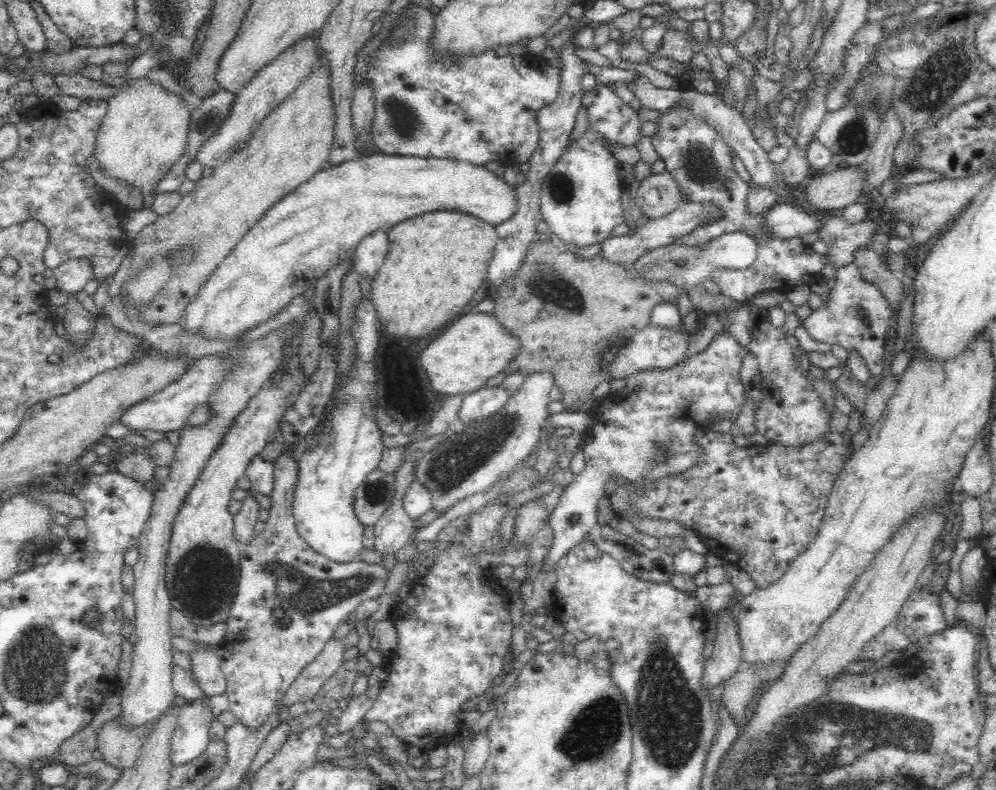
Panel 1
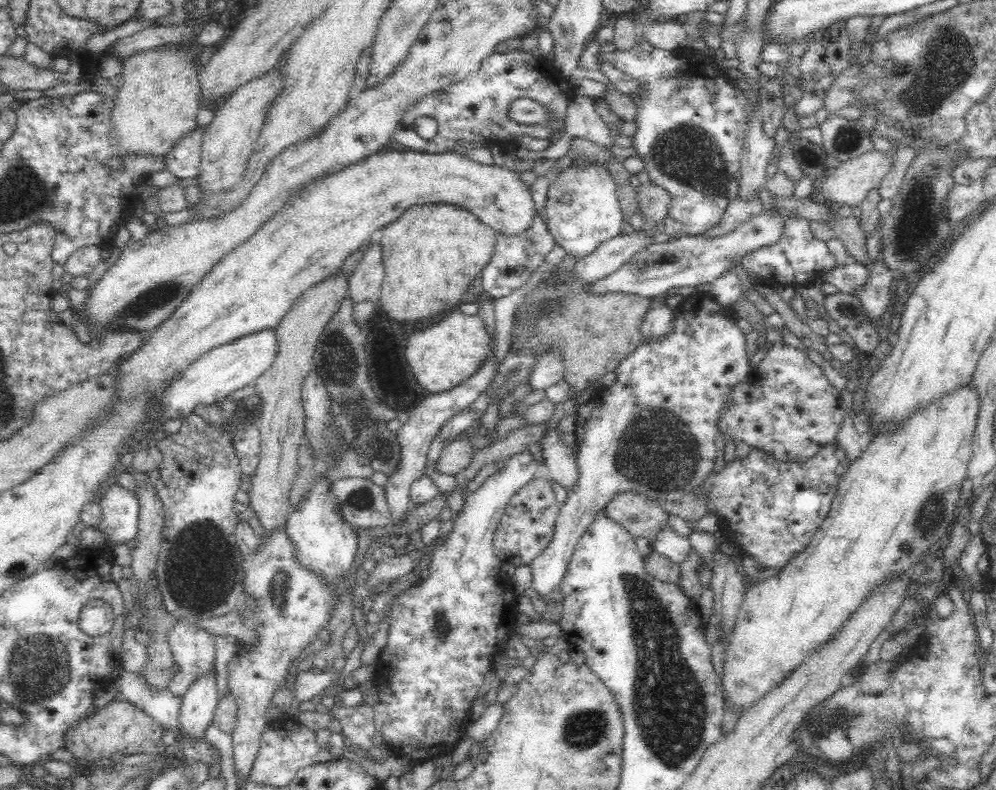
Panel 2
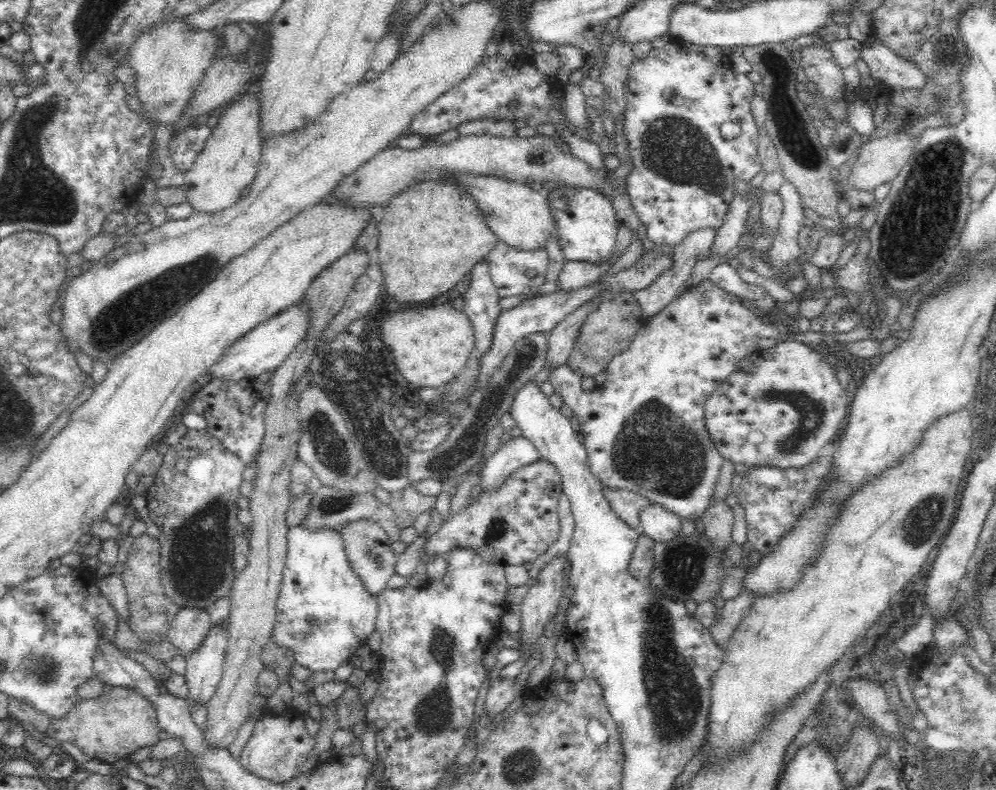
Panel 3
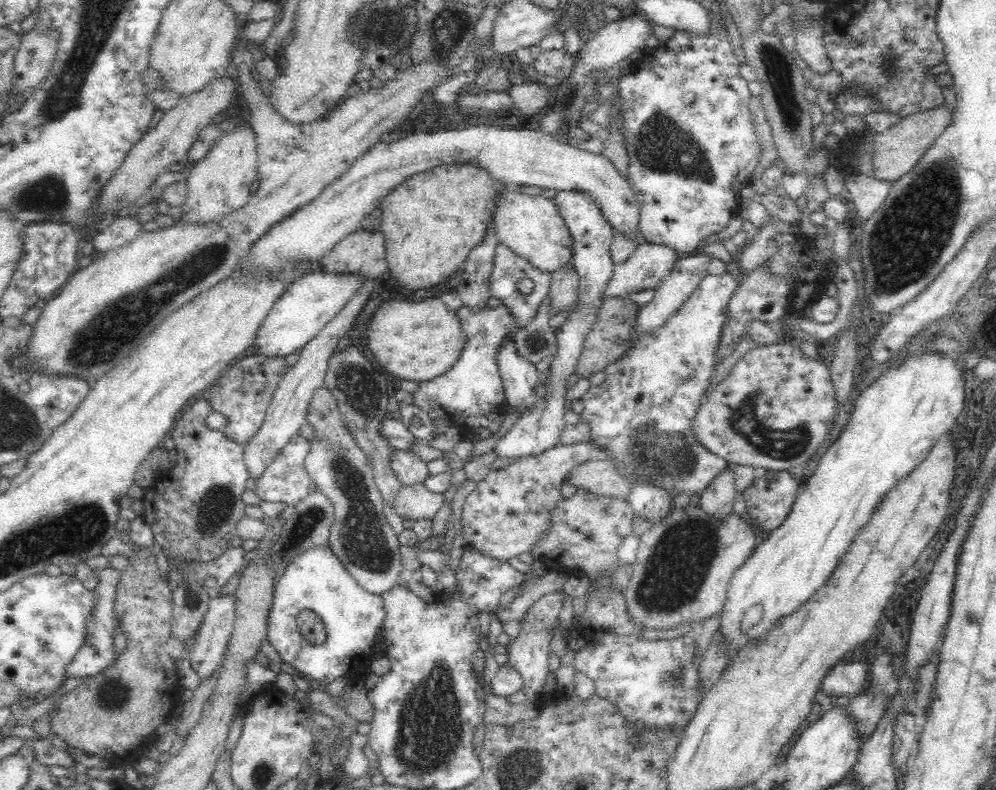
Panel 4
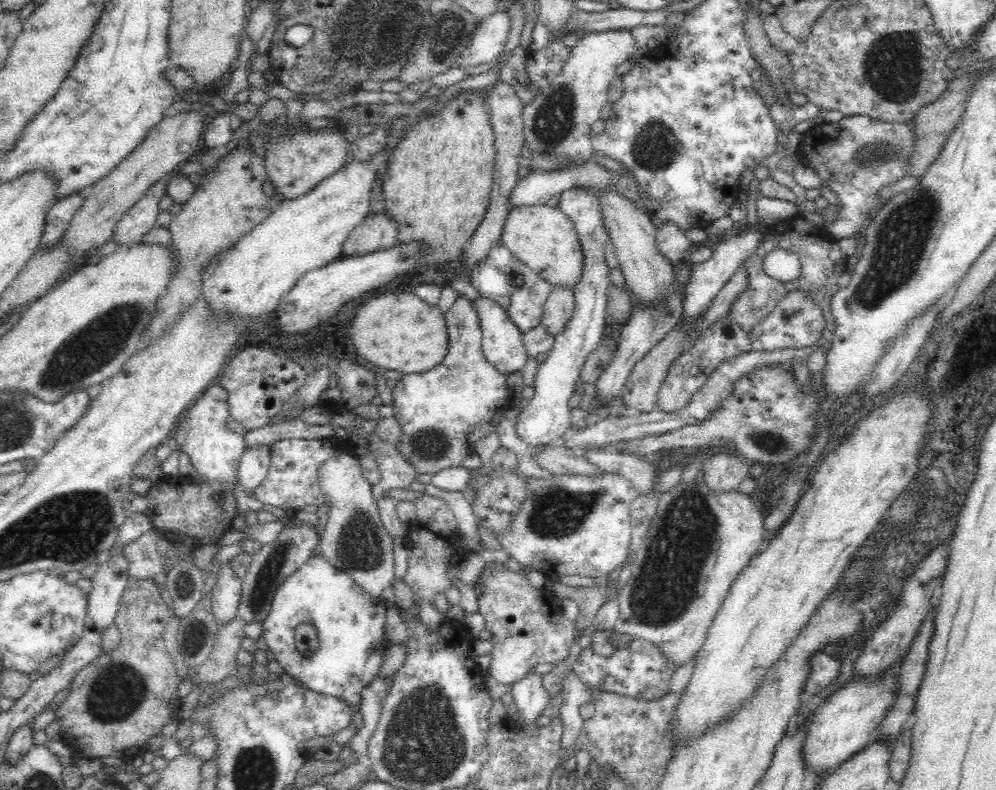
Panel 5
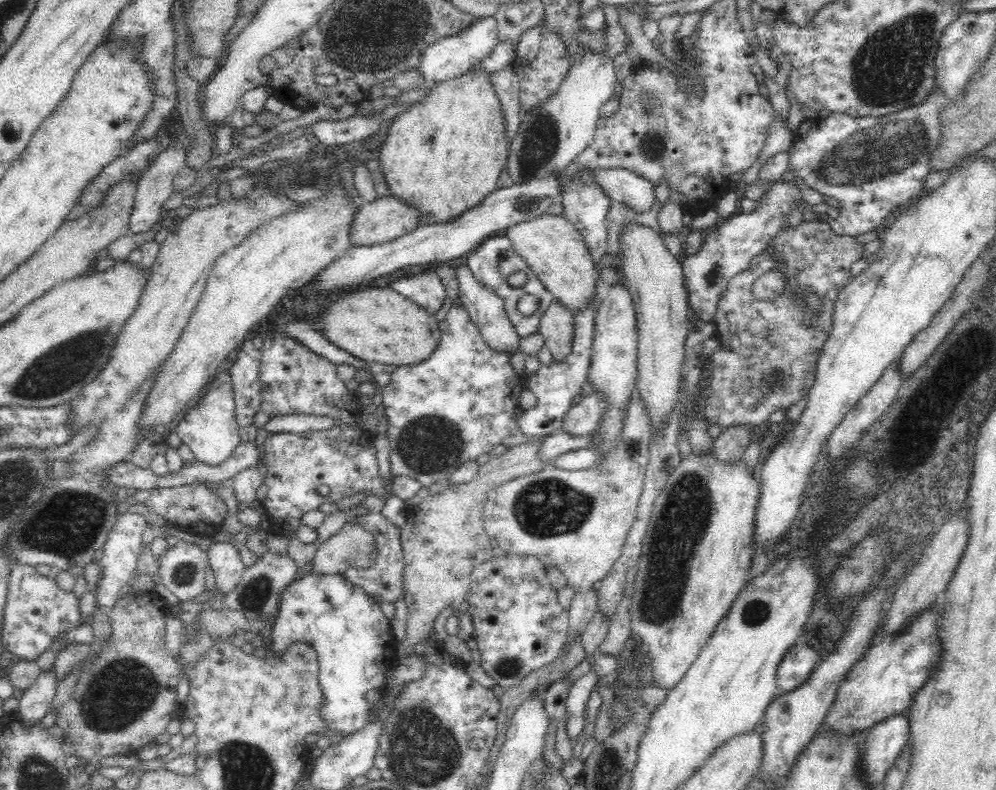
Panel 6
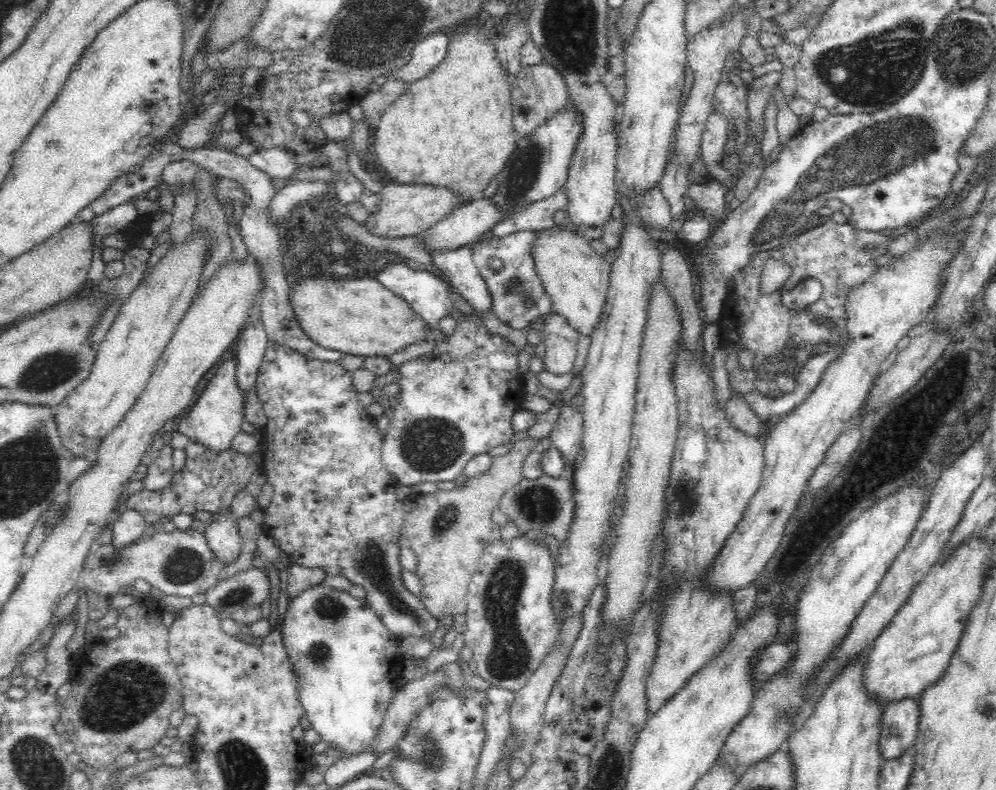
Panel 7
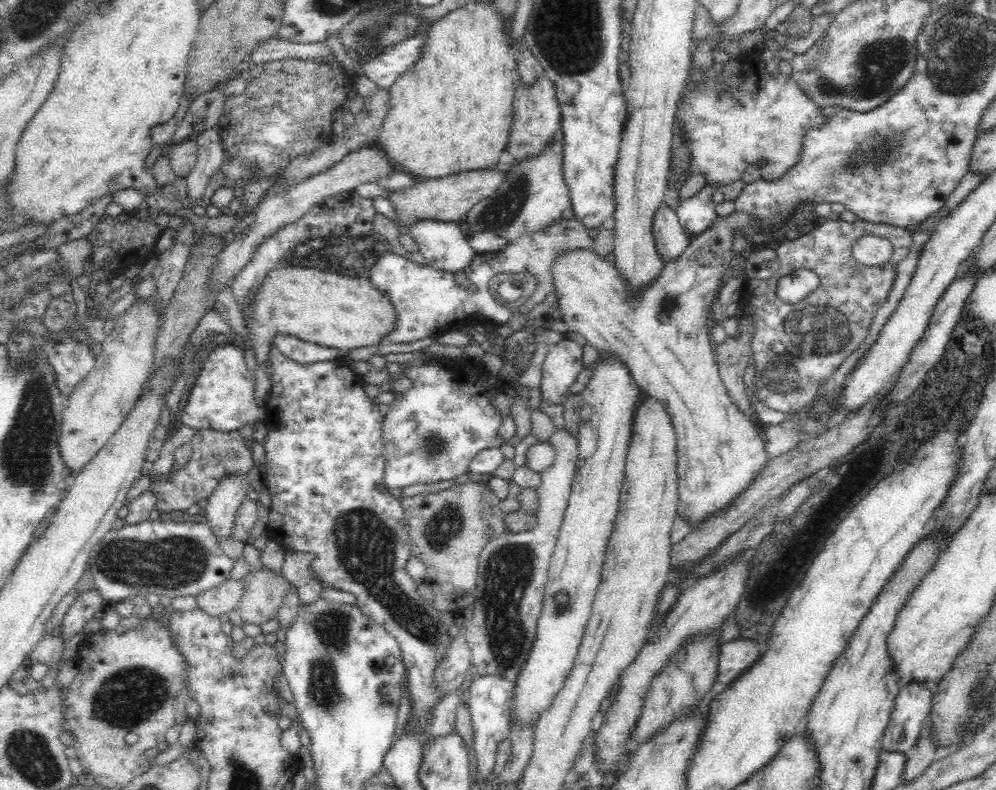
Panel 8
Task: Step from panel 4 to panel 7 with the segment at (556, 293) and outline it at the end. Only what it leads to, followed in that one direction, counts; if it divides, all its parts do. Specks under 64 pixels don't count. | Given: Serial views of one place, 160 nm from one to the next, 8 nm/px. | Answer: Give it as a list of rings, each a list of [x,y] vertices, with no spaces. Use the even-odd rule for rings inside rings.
[[[550,313],[542,328],[545,355],[543,368],[550,374],[564,375],[572,372],[576,360],[576,344],[581,334],[566,323],[559,314]]]

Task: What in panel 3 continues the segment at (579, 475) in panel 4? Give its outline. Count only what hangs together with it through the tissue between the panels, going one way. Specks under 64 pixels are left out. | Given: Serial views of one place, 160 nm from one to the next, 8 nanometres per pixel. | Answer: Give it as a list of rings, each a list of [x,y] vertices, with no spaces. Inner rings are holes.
[[[603,486],[603,496],[620,521],[639,529],[639,513],[651,502],[648,498],[618,486]]]

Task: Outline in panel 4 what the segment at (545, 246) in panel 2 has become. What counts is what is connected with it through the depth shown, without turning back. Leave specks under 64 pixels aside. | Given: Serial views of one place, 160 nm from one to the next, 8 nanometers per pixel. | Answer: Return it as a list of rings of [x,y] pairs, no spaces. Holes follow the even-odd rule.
[[[498,243],[495,248],[493,258],[493,270],[488,278],[488,287],[490,287],[491,297],[502,301],[502,305],[512,315],[512,323],[514,327],[524,328],[537,315],[538,309],[549,297],[549,286],[551,285],[551,273],[542,272],[532,267],[526,259],[518,256],[514,251],[511,251],[505,244]],[[522,278],[530,278],[534,282],[534,288],[530,294],[523,294],[518,290],[516,284]]]

